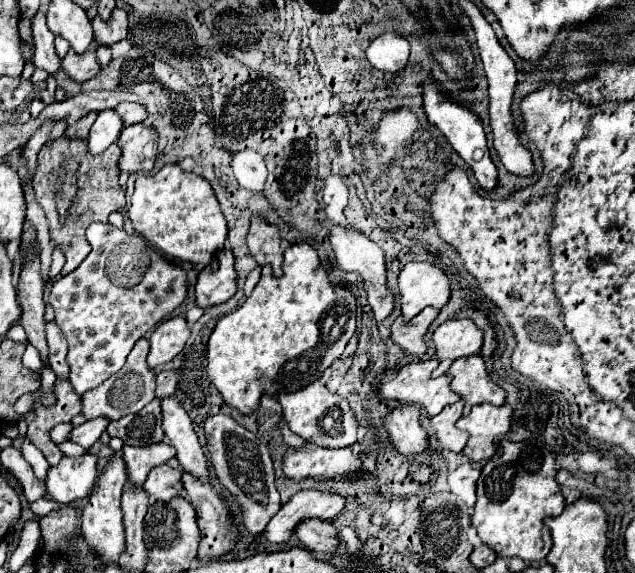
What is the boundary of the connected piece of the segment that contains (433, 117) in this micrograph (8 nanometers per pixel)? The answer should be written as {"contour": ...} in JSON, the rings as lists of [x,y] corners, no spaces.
{"contour":[[[428,80],[424,84],[424,112],[428,116],[428,122],[434,124],[446,136],[448,144],[472,168],[472,172],[474,172],[480,188],[486,190],[486,192],[492,192],[498,186],[498,168],[494,166],[494,162],[490,158],[490,152],[488,152],[488,146],[486,146],[486,136],[484,136],[482,124],[480,124],[480,118],[474,112],[470,112],[466,106],[460,106],[460,104],[452,102],[448,98],[448,94],[442,94],[440,92],[440,86],[436,82],[432,82],[432,80]]]}

